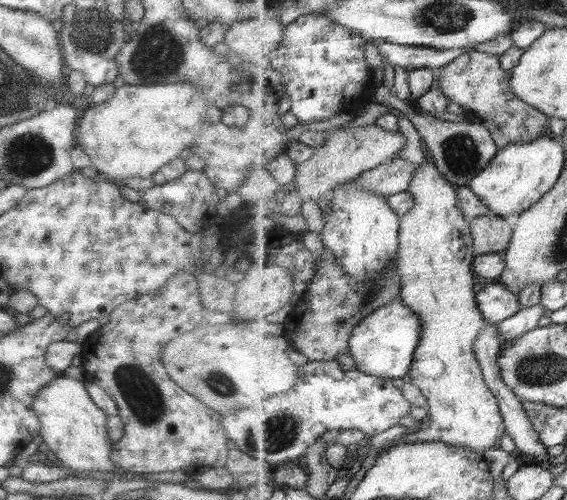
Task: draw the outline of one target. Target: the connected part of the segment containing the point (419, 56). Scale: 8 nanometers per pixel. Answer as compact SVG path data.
M375 40L373 43L394 68L402 67L409 73L419 68L432 68L434 70L444 68L461 54L473 49L473 46L467 46L454 50L438 50L427 46L401 45L379 40Z

